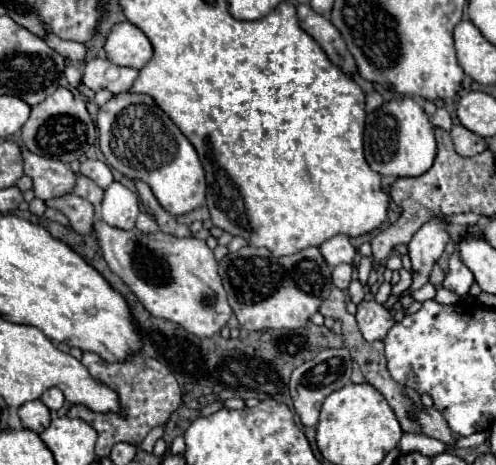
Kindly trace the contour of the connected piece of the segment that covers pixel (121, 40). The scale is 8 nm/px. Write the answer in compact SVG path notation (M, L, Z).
M129 21L111 27L105 39L105 53L113 65L141 69L153 55L153 47L145 33Z

